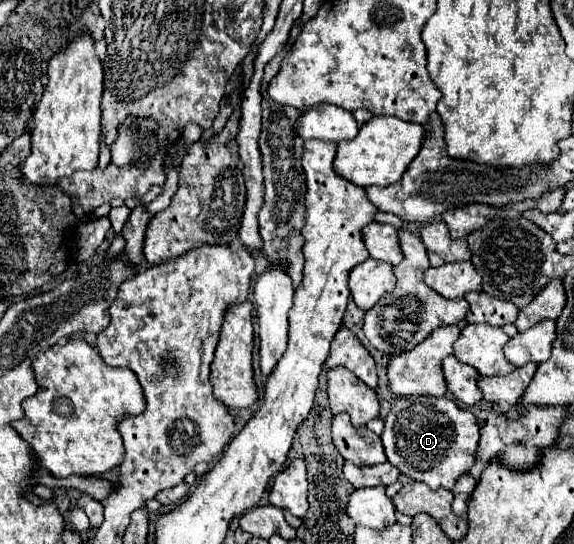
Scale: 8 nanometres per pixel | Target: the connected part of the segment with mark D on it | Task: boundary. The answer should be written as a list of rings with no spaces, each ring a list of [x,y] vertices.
[[[415,394],[415,396],[403,396],[399,398],[389,414],[385,416],[385,430],[381,434],[383,450],[387,460],[399,468],[401,474],[409,476],[411,480],[425,482],[429,488],[453,488],[457,478],[467,472],[475,464],[475,450],[479,442],[479,424],[473,412],[461,410],[453,398],[449,396],[429,396],[429,394]]]

